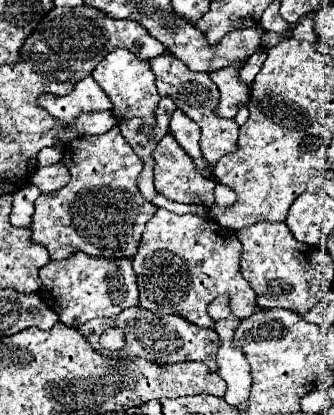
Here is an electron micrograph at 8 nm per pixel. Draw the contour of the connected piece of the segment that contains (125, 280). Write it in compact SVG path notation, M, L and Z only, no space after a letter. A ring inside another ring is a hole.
M73 252L69 260L51 260L39 270L41 288L39 296L53 308L59 320L69 328L79 328L93 318L117 316L129 306L139 304L139 290L131 260L105 260L85 256L85 252Z

